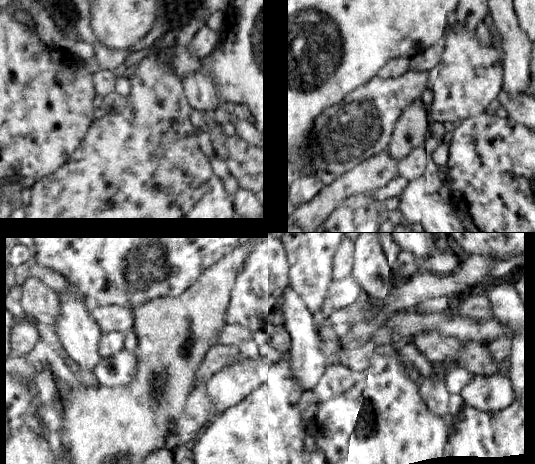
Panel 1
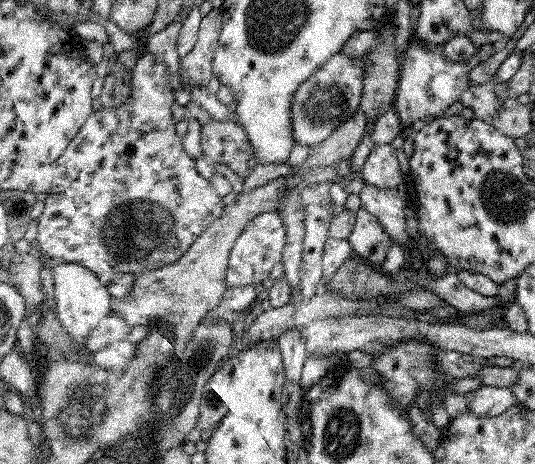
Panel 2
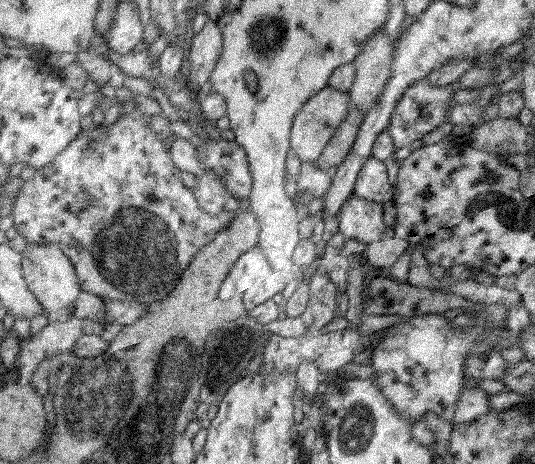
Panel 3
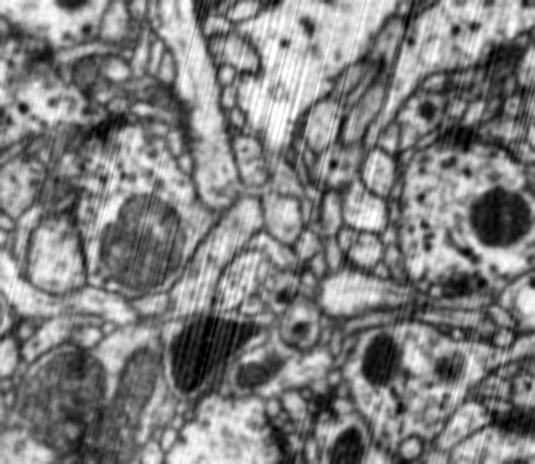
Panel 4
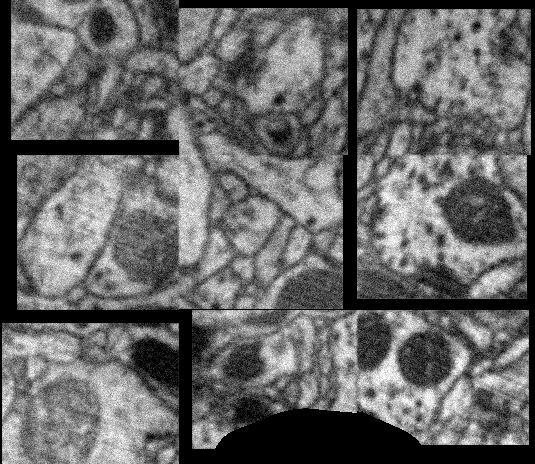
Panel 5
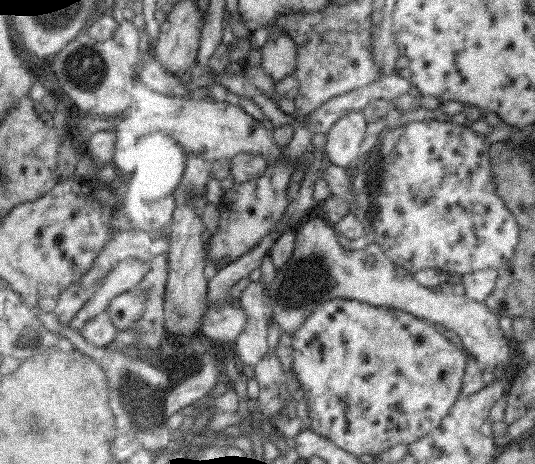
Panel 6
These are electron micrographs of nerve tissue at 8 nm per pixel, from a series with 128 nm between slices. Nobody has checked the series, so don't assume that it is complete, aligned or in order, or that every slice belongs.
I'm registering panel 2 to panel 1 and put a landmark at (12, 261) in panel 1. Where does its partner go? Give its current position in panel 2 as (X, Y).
(23, 250)

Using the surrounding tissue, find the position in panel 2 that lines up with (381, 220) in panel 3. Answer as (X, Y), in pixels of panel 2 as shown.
(388, 198)

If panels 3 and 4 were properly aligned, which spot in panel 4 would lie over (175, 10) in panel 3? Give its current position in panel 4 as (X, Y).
(184, 8)

